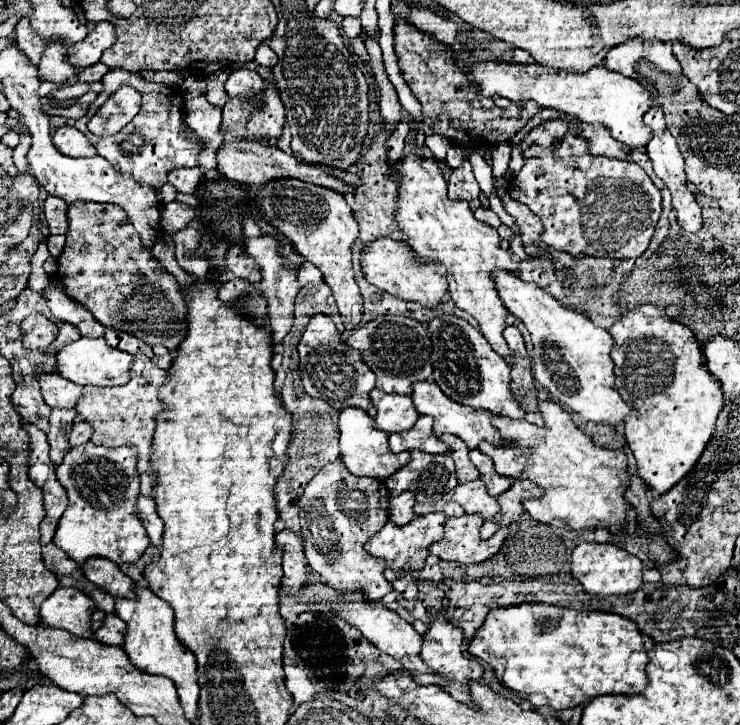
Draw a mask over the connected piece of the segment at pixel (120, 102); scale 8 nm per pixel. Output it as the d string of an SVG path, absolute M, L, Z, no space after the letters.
M120 87L90 119L88 131L98 137L114 135L136 117L138 109L140 109L140 93L132 87Z

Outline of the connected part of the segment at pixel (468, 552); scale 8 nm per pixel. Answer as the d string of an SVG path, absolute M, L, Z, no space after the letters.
M462 515L448 517L444 527L444 539L430 547L430 553L438 555L442 561L458 561L458 563L482 563L490 559L502 547L508 537L508 529L500 529L494 537L482 541L480 527L484 519L480 515Z

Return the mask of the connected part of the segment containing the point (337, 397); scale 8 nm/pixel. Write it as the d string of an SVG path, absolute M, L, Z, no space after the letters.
M314 315L310 319L310 323L298 343L298 355L300 355L304 391L310 397L324 399L334 409L358 407L358 409L364 409L370 417L376 415L376 409L370 401L370 391L376 385L376 375L362 361L362 355L358 351L352 351L352 347L348 347L340 339L338 329L328 315Z

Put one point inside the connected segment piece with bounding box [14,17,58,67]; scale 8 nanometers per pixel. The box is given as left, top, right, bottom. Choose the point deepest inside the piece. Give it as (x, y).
(32, 44)

